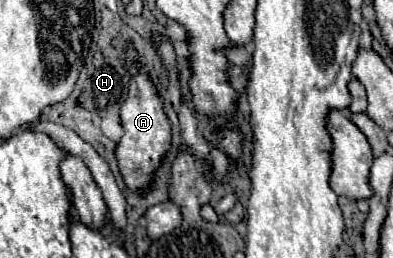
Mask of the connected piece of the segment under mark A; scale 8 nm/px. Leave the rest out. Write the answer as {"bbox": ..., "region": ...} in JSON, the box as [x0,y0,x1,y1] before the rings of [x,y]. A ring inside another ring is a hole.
{"bbox":[115,68,171,190],"region":[[[141,68],[131,72],[129,94],[121,106],[121,126],[123,126],[123,136],[115,148],[119,170],[123,174],[125,184],[131,190],[145,190],[163,154],[171,148],[171,122],[165,116],[163,102],[157,88],[153,86],[149,74]]]}

